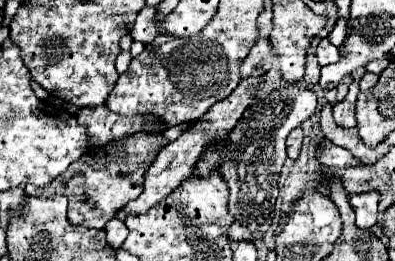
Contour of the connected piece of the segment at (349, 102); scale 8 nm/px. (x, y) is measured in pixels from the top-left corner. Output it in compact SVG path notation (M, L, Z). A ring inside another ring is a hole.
M365 69L353 71L353 83L349 85L347 97L343 101L339 101L337 105L333 105L335 123L343 129L353 129L357 125L355 123L355 101L357 101L357 95L359 95L359 81L361 81L363 75L365 75Z

